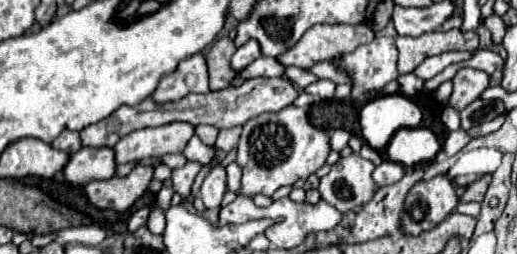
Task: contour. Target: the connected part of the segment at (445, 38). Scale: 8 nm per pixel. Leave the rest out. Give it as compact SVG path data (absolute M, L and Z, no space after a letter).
M451 29L447 33L431 31L431 33L423 33L419 37L397 37L397 49L399 49L399 73L413 73L413 69L431 55L441 55L445 51L477 51L479 37L473 31L461 33L459 29Z

